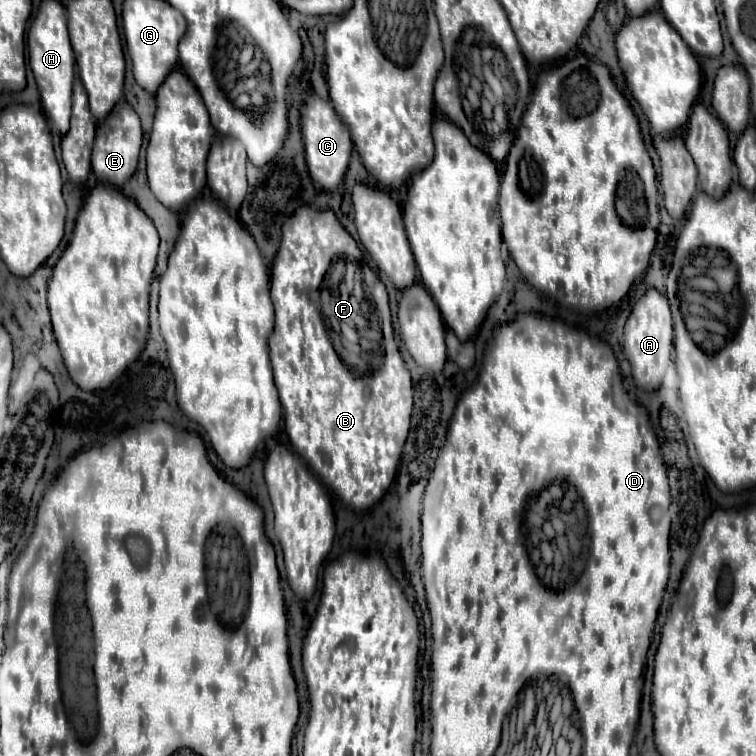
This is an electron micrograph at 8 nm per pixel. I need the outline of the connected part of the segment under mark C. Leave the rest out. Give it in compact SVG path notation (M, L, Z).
M309 93L301 113L301 133L305 143L305 161L311 179L323 191L335 191L345 177L349 157L353 151L353 143L349 141L349 129L345 129L345 125L341 125L341 121L333 117L333 105L329 105L329 101L321 101L315 93Z

